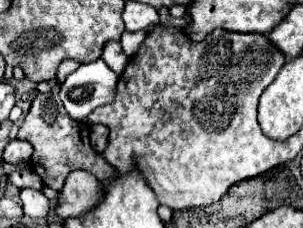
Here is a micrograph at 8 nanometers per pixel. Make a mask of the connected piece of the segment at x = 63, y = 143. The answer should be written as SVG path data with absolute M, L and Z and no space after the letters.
M64 61L64 65L60 65L58 69L58 87L52 89L50 93L44 93L44 95L36 95L36 99L32 101L32 107L30 107L30 113L26 115L24 119L24 125L20 127L18 131L18 139L24 139L24 141L30 141L34 145L34 155L32 155L32 169L40 175L40 179L44 181L44 185L60 191L64 187L64 181L68 177L68 173L76 171L76 169L82 169L82 163L84 159L88 159L88 171L92 175L96 175L102 183L108 183L112 177L114 177L114 171L112 167L104 161L104 157L100 153L96 153L90 145L90 139L88 139L88 125L84 123L76 123L74 119L68 117L62 101L58 99L58 93L60 93L60 85L64 81L64 77L68 77L68 73L72 73L74 69L78 69L80 63L76 61Z

